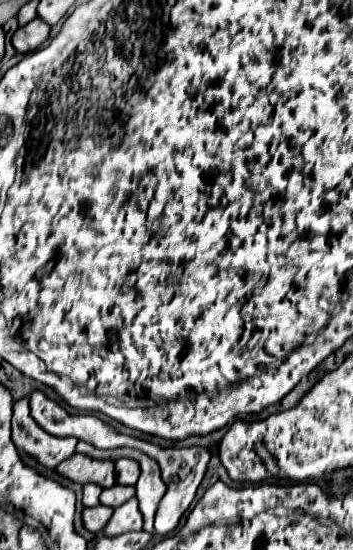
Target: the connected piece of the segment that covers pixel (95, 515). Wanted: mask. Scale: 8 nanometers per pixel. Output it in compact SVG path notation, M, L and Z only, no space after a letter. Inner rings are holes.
M94 506L94 508L84 508L82 510L82 522L84 522L84 528L90 530L90 532L102 532L104 526L108 524L110 516L112 516L112 508L108 506Z

